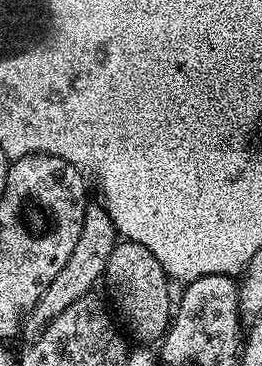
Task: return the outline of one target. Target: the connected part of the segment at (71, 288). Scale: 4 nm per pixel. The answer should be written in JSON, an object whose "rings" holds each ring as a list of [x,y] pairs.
{"rings":[[[99,203],[88,204],[85,219],[81,223],[81,235],[73,246],[73,252],[65,262],[65,267],[61,267],[57,279],[53,279],[53,283],[45,287],[41,299],[35,304],[31,314],[27,316],[25,333],[26,336],[29,335],[28,338],[36,338],[51,320],[56,319],[57,315],[65,311],[71,304],[76,303],[82,296],[90,294],[95,289],[94,285],[97,283],[99,285],[104,280],[106,264],[109,262],[116,242],[117,230],[113,219],[109,219],[106,209]]]}

